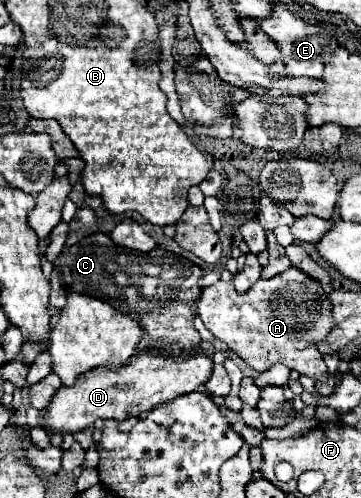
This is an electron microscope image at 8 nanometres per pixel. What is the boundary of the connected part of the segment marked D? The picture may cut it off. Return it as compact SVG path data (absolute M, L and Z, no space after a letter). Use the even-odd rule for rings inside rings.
M140 354L116 372L100 366L86 374L80 374L72 386L60 386L54 398L50 398L48 408L40 410L38 422L46 434L64 436L94 426L98 418L126 420L130 416L140 416L142 412L148 412L180 394L202 390L210 374L212 374L212 360L204 354L182 356L180 360Z

